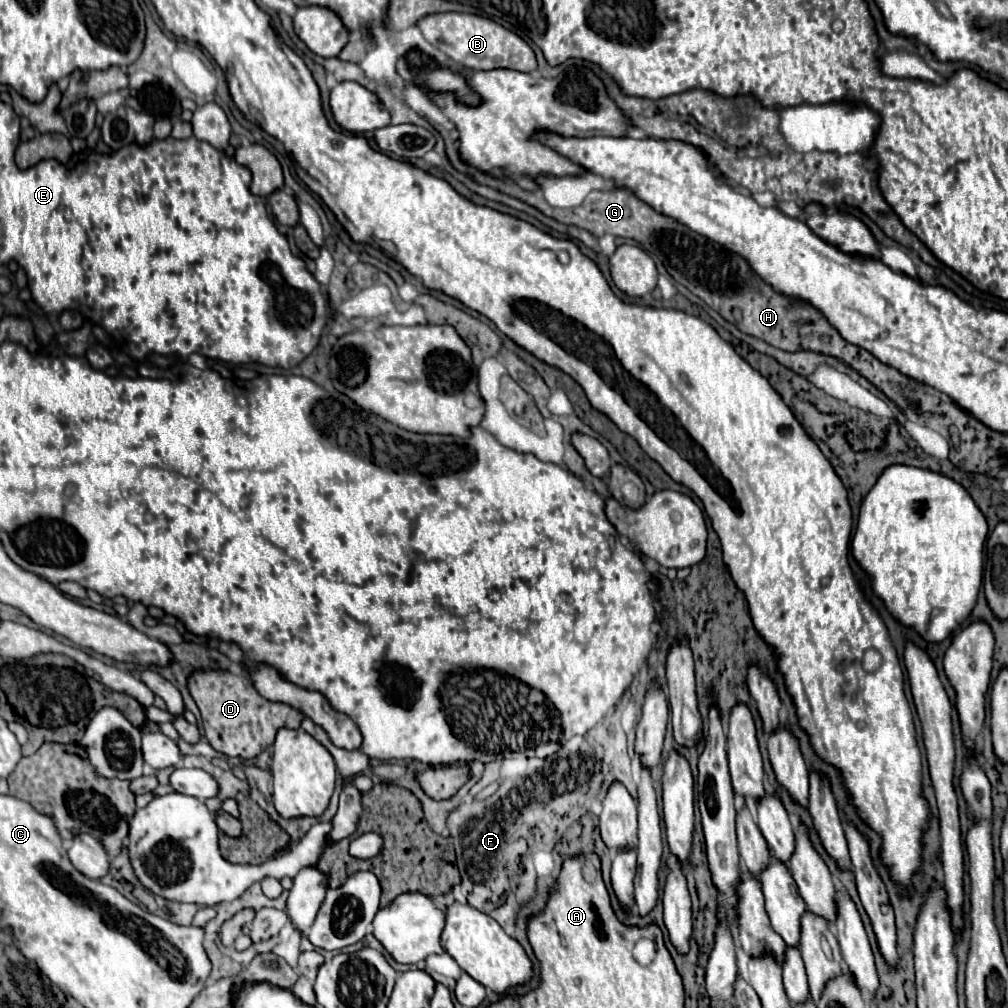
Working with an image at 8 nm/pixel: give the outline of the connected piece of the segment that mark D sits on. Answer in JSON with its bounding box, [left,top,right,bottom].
[189,670,303,760]

